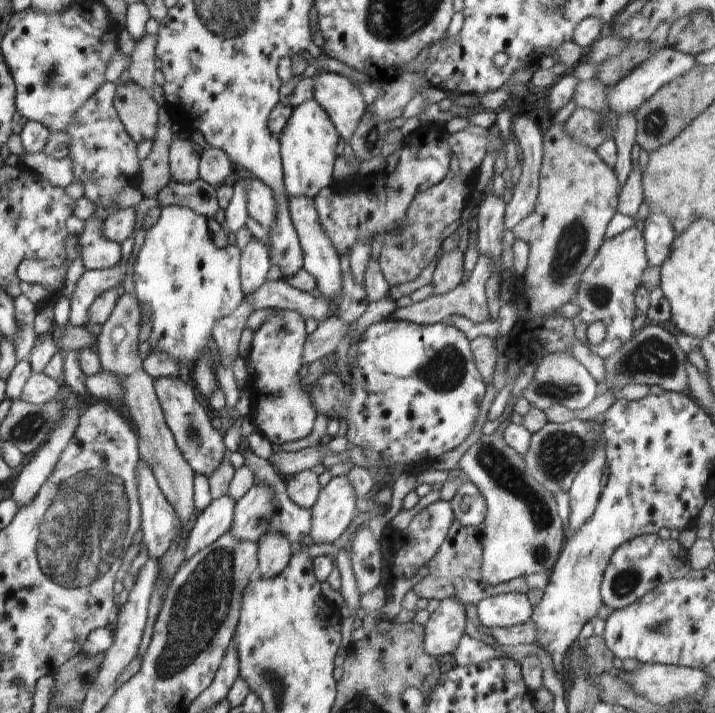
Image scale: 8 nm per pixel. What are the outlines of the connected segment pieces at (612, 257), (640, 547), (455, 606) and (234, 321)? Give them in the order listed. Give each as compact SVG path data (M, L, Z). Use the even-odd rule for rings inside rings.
M631 226L614 238L605 239L588 268L580 275L577 293L572 302L580 306L581 311L571 318L571 321L575 326L577 340L584 343L601 359L613 355L616 350L624 346L626 341L632 338L634 334L632 321L637 316L635 292L641 285L642 273L648 265L643 231ZM598 321L604 323L606 334L602 342L592 344L587 341L585 332L591 324Z
M640 534L621 544L612 553L605 568L600 592L604 605L613 611L630 606L647 592L675 578L682 578L692 569L687 550L677 540L662 539L658 535Z
M454 598L442 599L438 608L429 614L429 619L425 624L425 651L426 654L437 657L443 654L453 654L454 649L459 645L460 639L465 634L466 628L465 606Z
M244 299L232 313L219 318L211 330L211 338L215 340L221 356L220 363L230 365L238 357L238 342L245 328L245 322L257 309L250 306L250 301Z

